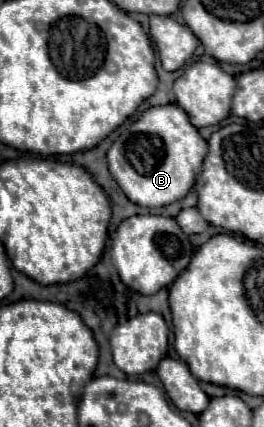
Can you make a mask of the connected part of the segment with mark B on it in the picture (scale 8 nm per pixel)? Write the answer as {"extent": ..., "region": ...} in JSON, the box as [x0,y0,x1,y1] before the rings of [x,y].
{"extent":[108,106,208,208],"region":[[[154,106],[112,144],[108,150],[108,170],[130,202],[146,208],[160,208],[182,200],[192,190],[206,150],[208,142],[190,124],[180,106]]]}

